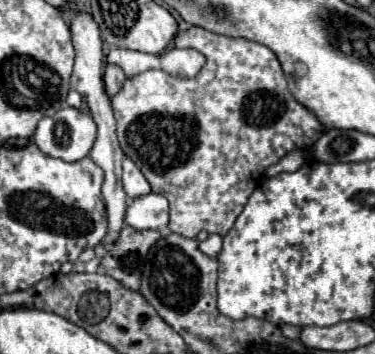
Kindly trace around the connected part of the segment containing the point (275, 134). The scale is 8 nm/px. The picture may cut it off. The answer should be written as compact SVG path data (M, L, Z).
M191 27L177 33L177 48L195 49L207 57L207 63L197 77L181 79L161 69L149 69L125 81L121 93L111 97L117 137L123 153L137 163L153 193L167 197L171 205L169 229L177 235L195 239L199 231L227 235L235 219L243 211L247 197L259 185L263 171L295 149L311 151L313 143L323 133L317 117L299 105L287 89L281 63L275 53L247 39L231 39L215 35L203 27Z

